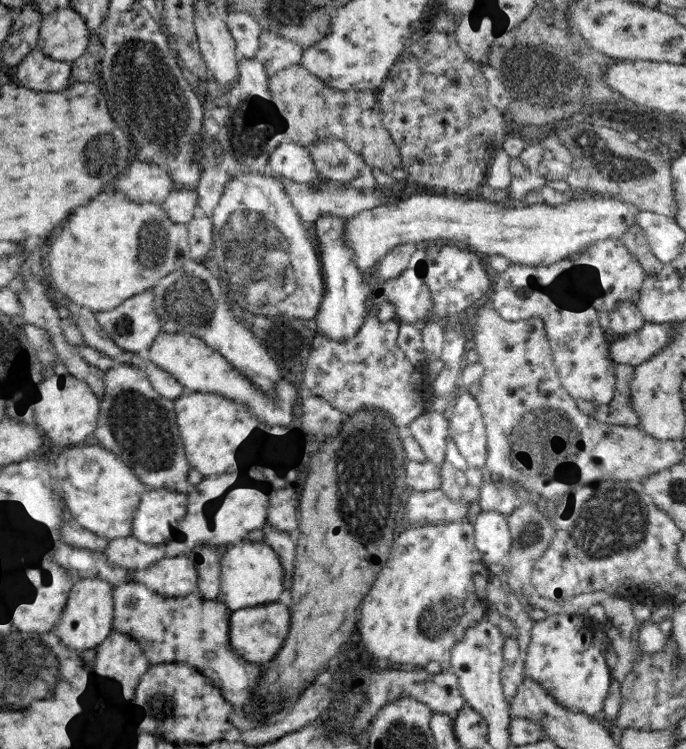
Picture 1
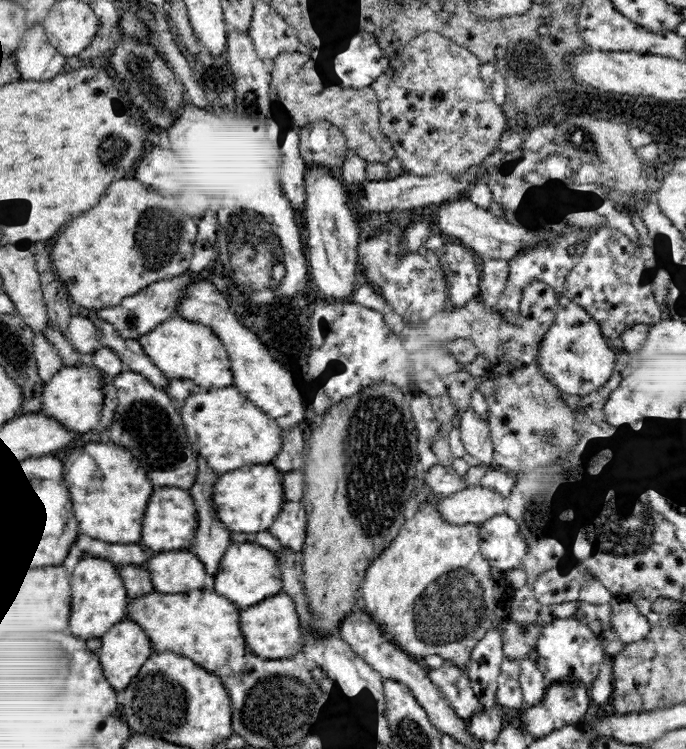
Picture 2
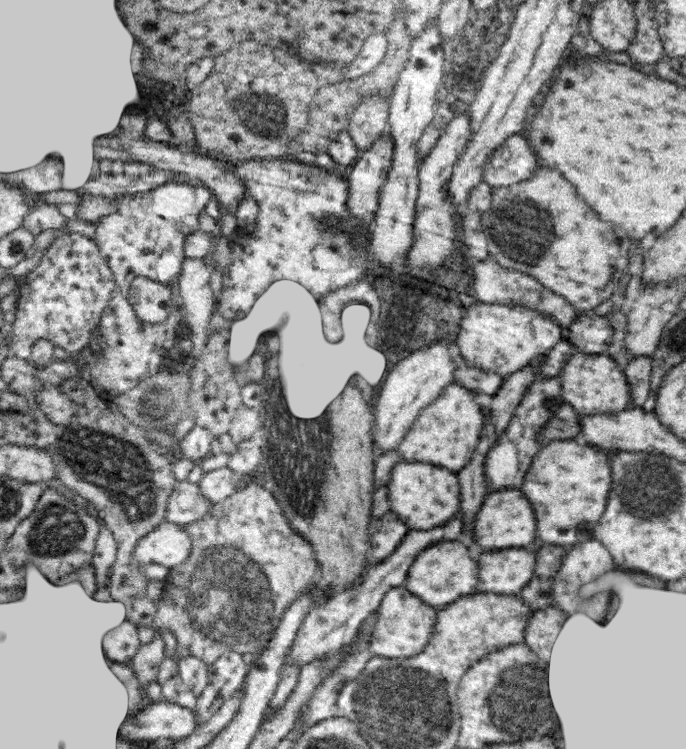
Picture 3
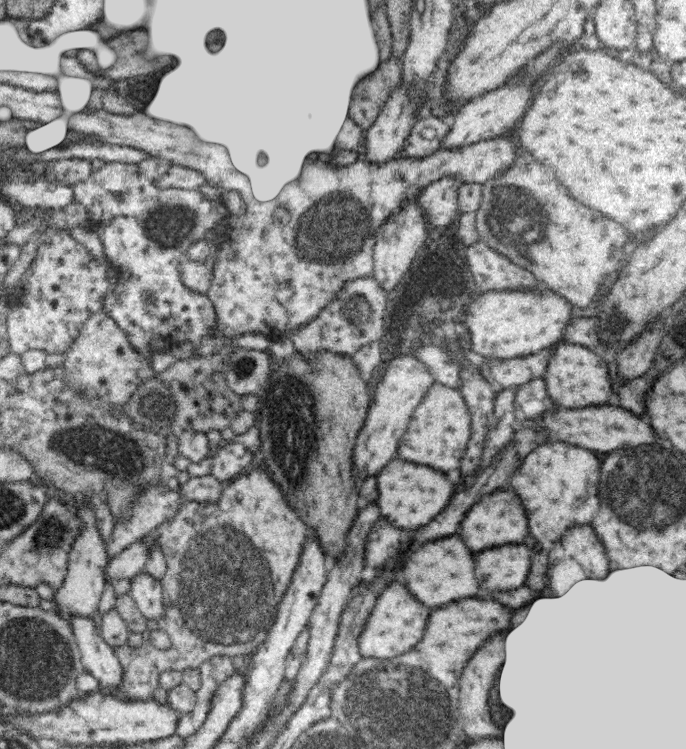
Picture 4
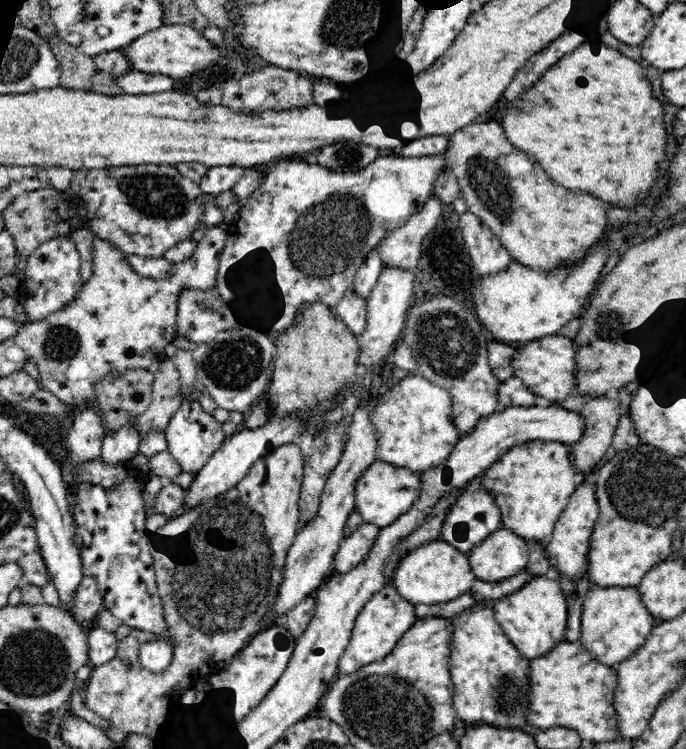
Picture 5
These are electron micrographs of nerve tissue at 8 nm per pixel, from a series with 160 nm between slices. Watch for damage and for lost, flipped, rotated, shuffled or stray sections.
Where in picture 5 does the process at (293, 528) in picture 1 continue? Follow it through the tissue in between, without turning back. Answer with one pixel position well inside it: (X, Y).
(353, 550)

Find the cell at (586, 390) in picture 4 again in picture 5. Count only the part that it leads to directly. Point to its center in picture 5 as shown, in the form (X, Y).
(546, 366)

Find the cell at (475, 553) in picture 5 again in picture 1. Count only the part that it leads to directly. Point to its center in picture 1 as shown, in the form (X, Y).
(176, 577)

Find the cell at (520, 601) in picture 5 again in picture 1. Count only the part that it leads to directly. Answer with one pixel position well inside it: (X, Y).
(118, 663)

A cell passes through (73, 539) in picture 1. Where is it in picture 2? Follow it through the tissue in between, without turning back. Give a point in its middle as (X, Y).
(130, 554)

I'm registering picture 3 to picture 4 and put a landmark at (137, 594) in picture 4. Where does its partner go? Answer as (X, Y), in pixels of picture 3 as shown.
(137, 594)

